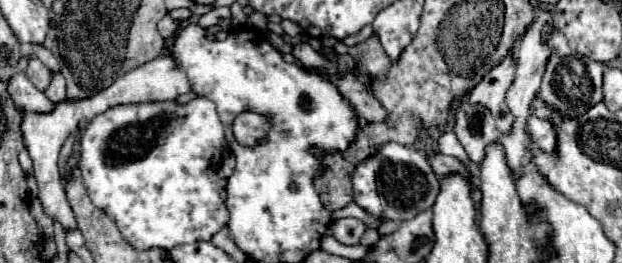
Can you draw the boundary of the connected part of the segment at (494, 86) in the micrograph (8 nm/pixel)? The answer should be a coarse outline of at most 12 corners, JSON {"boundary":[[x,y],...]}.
{"boundary":[[513,54],[495,66],[469,96],[491,112],[501,132],[511,128],[503,100],[511,76]]}

